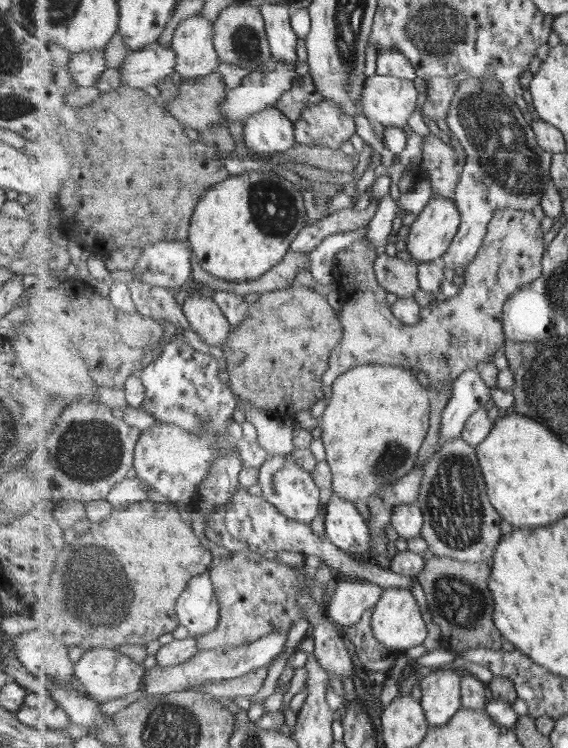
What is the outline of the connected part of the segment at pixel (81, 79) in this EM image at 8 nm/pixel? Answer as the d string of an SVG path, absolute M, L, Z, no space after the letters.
M105 50L73 53L69 61L69 73L80 86L95 86L98 78L105 72Z

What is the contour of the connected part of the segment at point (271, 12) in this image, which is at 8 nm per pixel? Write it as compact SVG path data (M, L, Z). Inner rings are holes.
M263 4L260 6L264 15L272 56L295 64L297 62L297 34L291 28L289 8L283 4Z

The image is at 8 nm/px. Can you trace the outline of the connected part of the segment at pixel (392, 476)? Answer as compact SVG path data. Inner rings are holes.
M363 365L337 378L321 426L326 460L333 472L333 496L367 503L389 482L407 476L416 466L431 426L431 395L411 370Z

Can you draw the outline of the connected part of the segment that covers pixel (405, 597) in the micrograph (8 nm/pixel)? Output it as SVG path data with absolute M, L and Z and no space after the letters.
M406 588L385 589L380 602L374 607L372 627L376 640L387 649L404 652L406 649L419 646L427 638L427 624L425 624L422 607L415 594Z

